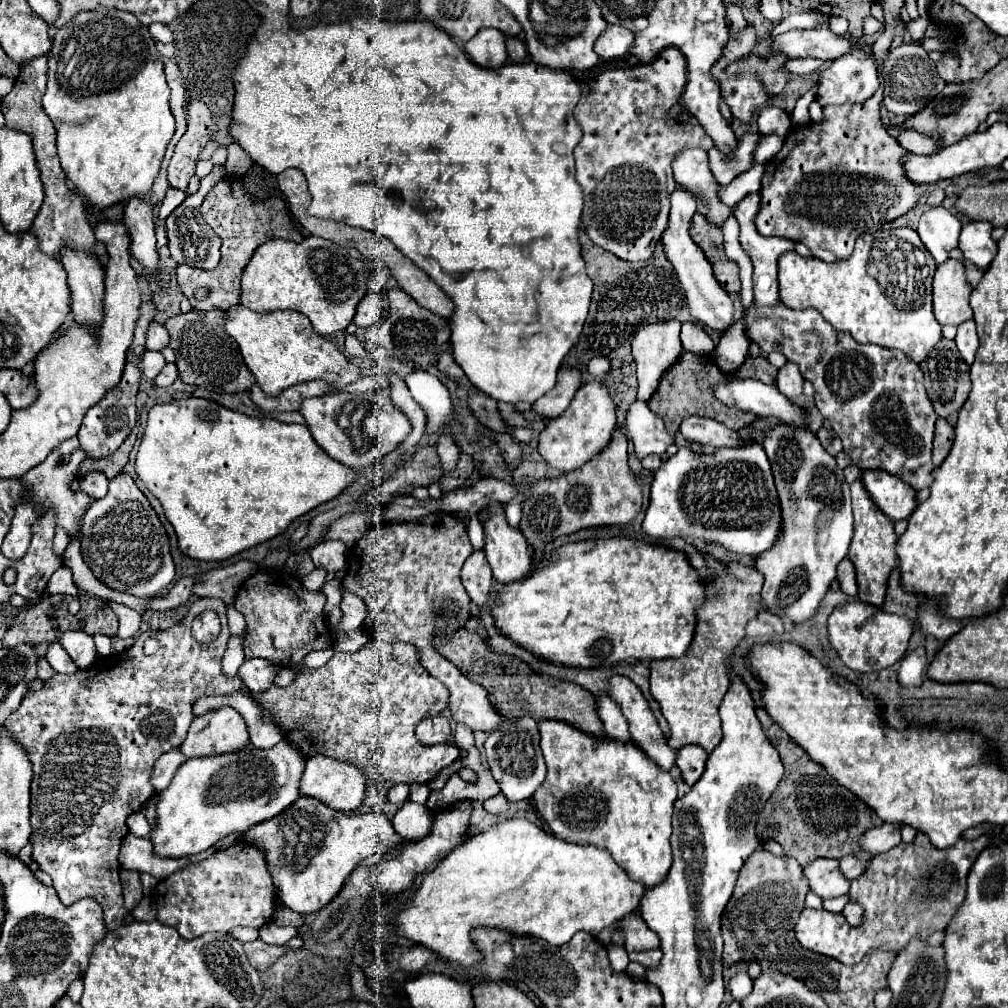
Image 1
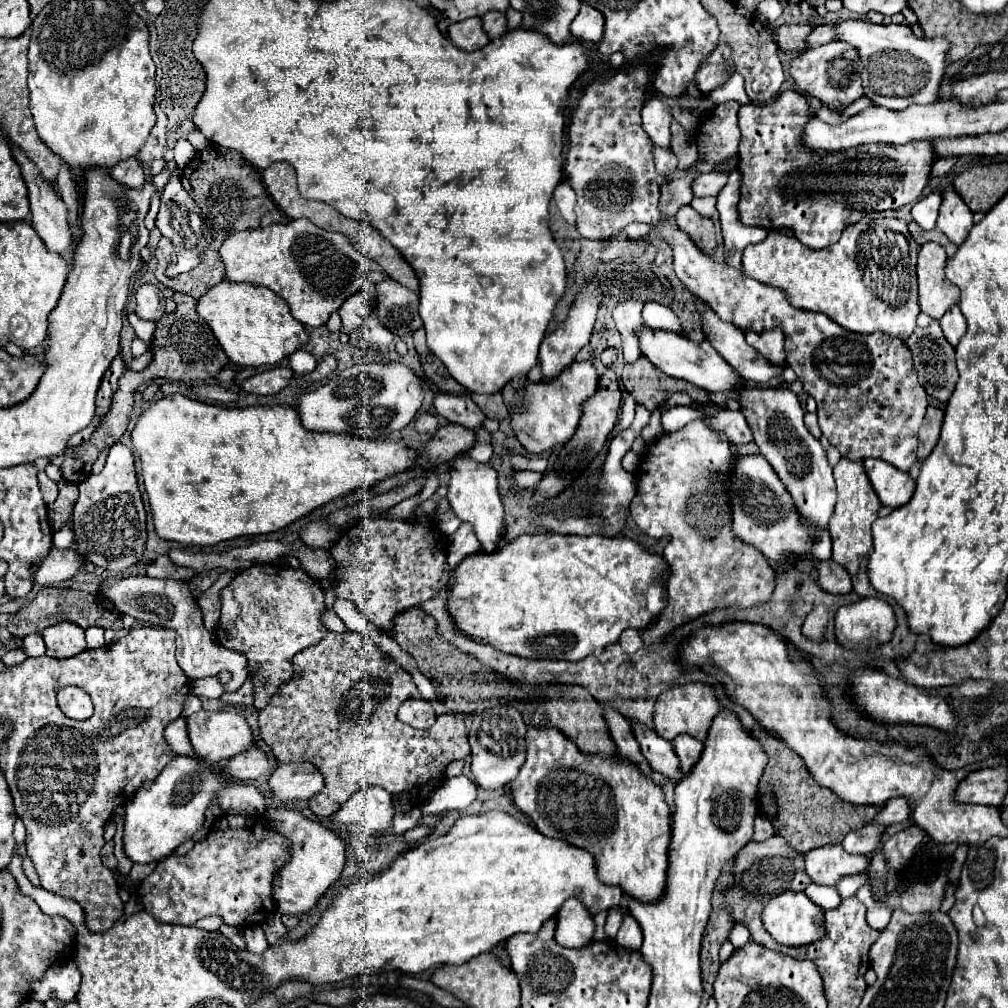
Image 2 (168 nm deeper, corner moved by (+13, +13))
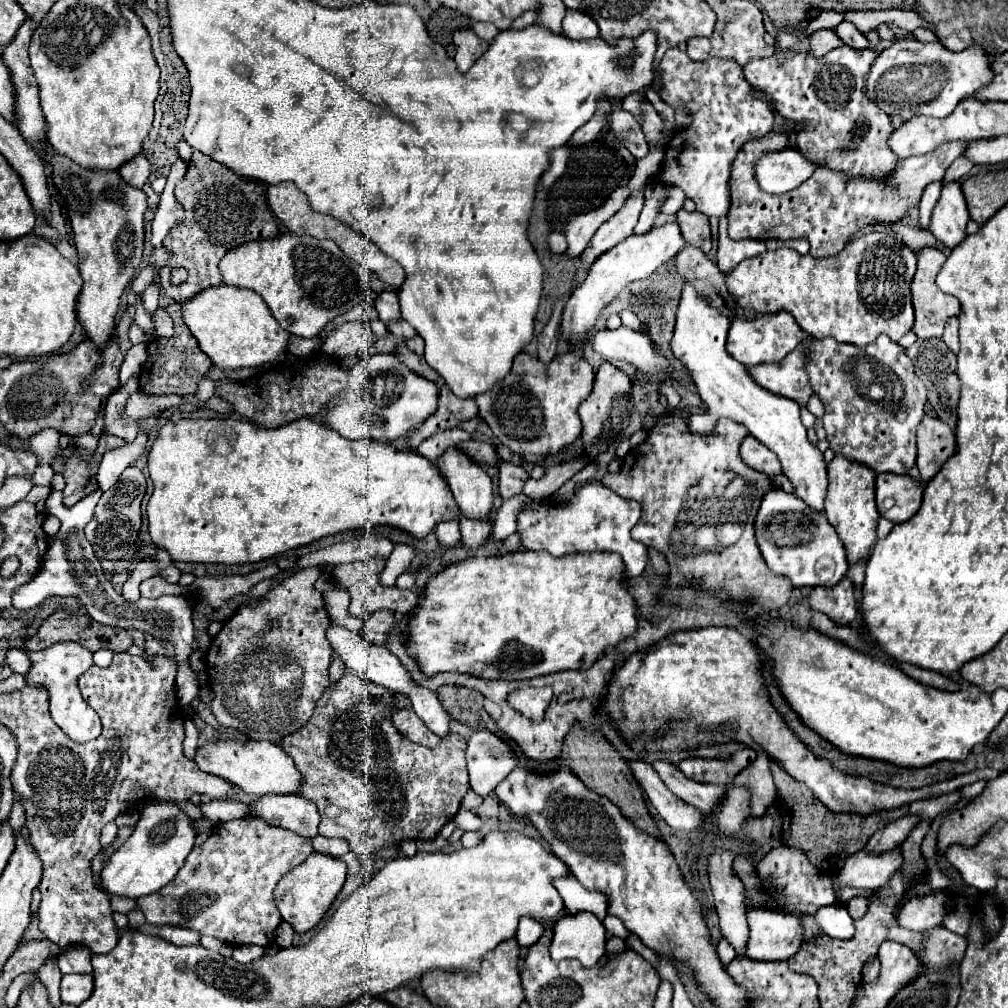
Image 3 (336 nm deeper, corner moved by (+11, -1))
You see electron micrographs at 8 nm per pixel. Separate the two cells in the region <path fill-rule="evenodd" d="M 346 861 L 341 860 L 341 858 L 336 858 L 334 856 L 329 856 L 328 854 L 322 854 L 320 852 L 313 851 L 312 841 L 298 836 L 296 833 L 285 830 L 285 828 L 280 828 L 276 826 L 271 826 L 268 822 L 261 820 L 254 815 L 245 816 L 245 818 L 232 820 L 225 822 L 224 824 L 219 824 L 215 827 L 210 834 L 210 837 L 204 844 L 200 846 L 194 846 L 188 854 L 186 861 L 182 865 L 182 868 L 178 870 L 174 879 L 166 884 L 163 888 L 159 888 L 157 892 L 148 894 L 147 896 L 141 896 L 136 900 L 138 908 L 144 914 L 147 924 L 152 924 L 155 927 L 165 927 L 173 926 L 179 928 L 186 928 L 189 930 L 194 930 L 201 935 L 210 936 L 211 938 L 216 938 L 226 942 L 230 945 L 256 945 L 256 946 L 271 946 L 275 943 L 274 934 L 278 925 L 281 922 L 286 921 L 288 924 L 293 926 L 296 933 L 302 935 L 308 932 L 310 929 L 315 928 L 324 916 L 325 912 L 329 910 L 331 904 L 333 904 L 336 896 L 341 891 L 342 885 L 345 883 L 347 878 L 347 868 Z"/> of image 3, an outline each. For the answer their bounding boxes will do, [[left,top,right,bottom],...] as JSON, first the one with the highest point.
[[136,815,313,946],[275,851,347,935]]

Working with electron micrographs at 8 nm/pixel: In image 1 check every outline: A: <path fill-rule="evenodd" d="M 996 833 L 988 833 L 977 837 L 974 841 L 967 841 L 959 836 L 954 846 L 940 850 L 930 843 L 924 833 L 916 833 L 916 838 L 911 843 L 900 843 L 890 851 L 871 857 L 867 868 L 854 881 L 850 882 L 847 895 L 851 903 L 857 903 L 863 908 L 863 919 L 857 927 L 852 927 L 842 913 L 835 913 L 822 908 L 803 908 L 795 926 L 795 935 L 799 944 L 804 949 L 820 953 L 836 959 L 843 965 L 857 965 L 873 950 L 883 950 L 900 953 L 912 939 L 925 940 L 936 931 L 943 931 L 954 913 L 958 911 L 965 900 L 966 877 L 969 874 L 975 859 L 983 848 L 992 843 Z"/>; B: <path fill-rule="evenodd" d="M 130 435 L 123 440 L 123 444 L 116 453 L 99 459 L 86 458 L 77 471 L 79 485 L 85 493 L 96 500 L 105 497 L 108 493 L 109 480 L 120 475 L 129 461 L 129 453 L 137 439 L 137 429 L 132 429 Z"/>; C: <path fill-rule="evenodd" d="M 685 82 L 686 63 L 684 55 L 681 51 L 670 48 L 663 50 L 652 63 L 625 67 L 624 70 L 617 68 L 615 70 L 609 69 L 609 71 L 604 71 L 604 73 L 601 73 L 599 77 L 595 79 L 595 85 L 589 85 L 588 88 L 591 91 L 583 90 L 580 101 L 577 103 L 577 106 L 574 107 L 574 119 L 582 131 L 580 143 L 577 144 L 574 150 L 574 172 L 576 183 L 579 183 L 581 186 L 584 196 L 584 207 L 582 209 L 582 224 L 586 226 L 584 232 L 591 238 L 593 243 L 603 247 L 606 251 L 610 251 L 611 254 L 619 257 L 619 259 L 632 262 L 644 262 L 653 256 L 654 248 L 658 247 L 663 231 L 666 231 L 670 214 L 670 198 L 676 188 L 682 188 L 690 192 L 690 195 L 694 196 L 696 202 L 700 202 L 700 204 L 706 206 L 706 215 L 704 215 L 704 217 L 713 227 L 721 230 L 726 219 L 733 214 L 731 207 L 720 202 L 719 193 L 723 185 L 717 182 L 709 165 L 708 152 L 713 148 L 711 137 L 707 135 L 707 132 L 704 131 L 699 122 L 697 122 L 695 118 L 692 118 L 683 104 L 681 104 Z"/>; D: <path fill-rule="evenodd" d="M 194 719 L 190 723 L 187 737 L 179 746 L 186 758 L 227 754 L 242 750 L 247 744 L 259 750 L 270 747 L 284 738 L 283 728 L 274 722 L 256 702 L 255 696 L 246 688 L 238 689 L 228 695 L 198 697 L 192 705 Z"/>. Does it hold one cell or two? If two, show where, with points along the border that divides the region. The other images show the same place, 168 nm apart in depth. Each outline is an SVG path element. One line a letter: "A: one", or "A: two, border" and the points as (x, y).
A: one
B: two, border (78, 478), (91, 470), (97, 470), (109, 479)
C: two, border (707, 152), (700, 147), (687, 148), (674, 158), (671, 167), (673, 179), (678, 187)
D: two, border (194, 716), (206, 713), (219, 706), (232, 706), (242, 716), (250, 743)

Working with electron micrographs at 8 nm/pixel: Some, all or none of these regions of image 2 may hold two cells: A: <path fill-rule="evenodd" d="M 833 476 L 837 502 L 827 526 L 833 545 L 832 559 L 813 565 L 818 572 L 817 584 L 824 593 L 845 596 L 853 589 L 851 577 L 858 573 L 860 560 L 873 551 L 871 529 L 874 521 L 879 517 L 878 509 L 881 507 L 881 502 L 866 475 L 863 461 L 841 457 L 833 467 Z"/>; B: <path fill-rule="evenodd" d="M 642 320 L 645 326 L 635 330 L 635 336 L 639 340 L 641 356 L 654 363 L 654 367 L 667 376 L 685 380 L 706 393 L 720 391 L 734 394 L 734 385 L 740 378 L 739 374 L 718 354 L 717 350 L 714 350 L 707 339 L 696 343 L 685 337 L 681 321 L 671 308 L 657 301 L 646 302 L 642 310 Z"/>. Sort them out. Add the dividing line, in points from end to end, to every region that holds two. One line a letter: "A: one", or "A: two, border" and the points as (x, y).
A: two, border (830, 559), (839, 563), (851, 576)
B: two, border (645, 326), (669, 329), (682, 334)

